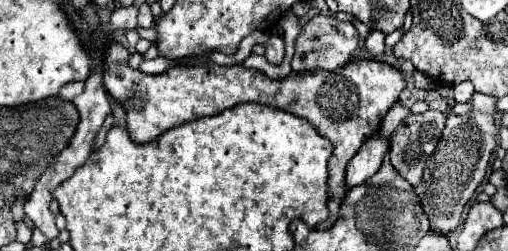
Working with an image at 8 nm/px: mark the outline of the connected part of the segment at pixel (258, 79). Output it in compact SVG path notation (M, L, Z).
M104 41L98 45L98 51L104 55L104 87L126 109L128 133L134 143L150 143L176 125L216 115L224 109L248 101L290 111L292 115L298 115L310 125L314 125L334 145L332 157L328 161L330 215L320 227L316 227L320 231L328 229L338 219L338 207L348 191L344 183L348 161L358 153L362 143L368 141L376 133L376 129L380 129L382 117L398 101L400 91L406 87L404 75L398 69L372 59L352 59L348 61L348 65L334 71L318 69L314 73L290 73L286 79L272 81L264 73L254 69L244 69L240 65L222 67L216 63L176 65L160 75L146 75L142 71L130 69L130 53L124 45L116 41Z

